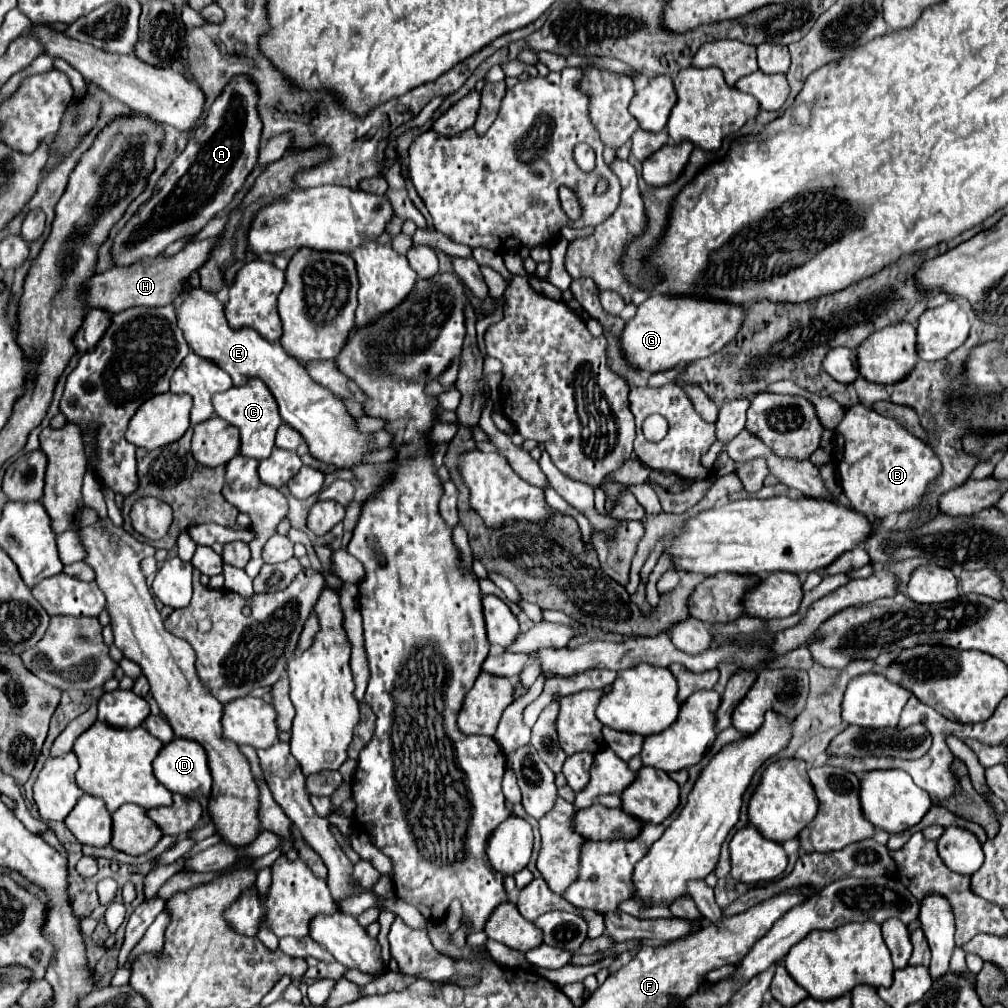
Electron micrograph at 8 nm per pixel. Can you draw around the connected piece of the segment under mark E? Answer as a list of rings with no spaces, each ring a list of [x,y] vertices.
[[[188,281],[184,283],[176,303],[176,317],[190,349],[226,371],[236,387],[248,377],[260,377],[276,397],[284,423],[294,427],[306,439],[310,453],[316,459],[334,463],[336,469],[352,469],[360,465],[362,453],[368,451],[366,445],[370,435],[362,435],[354,427],[344,403],[332,391],[310,379],[306,369],[294,357],[290,357],[278,341],[270,343],[248,327],[232,329],[222,307],[224,305],[218,301],[216,293],[208,293],[200,287],[192,289]]]

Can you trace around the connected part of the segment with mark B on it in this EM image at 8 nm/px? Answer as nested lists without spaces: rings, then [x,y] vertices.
[[[852,405],[842,423],[836,429],[834,437],[834,455],[836,455],[836,469],[840,475],[840,485],[844,495],[848,497],[850,505],[858,509],[860,513],[866,513],[874,519],[884,519],[890,513],[906,513],[916,509],[922,503],[922,497],[928,491],[928,485],[932,485],[942,475],[942,463],[932,451],[930,445],[922,443],[918,437],[910,435],[900,423],[894,419],[878,415],[874,409],[868,409],[864,405]]]

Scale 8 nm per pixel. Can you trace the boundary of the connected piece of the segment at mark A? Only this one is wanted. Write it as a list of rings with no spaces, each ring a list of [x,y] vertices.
[[[244,75],[230,81],[210,107],[204,123],[194,131],[186,149],[160,177],[152,197],[140,205],[116,235],[112,245],[114,265],[126,267],[144,257],[160,255],[170,243],[196,235],[232,201],[258,159],[262,121],[256,113],[256,101],[258,91]]]

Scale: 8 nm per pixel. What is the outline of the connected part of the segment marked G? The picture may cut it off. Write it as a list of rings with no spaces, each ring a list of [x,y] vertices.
[[[648,297],[638,305],[636,315],[626,323],[620,335],[620,351],[636,371],[660,373],[676,369],[690,361],[706,359],[718,353],[742,325],[744,309],[722,301],[700,301],[694,297]]]

